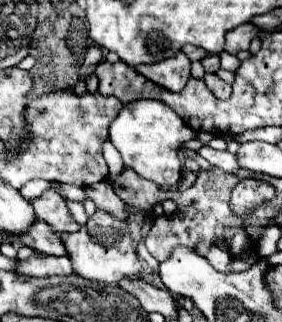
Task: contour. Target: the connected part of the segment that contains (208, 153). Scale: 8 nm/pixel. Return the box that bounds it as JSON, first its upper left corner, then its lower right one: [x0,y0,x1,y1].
[198,145,240,173]

